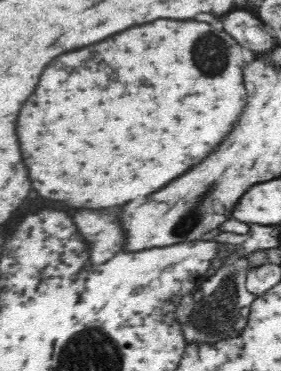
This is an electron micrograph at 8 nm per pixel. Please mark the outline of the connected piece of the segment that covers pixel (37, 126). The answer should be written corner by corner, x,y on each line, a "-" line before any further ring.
167,19
131,27
97,45
89,45
89,47
55,57
55,61
51,61
51,65
47,65
47,69
43,71
35,93
27,99
27,105
23,105
19,113
19,123
17,123
17,135
21,141
23,161
29,167
33,189
41,197
47,197
51,201
61,201
77,209
79,207
105,209
105,207
125,205
137,197
147,197
163,189
167,183
171,183
173,179
189,171
193,165
197,165
201,159
205,159
233,129
233,125
241,117
243,107
247,103
247,91
243,85
243,71
246,65
241,44
225,31
217,31
209,23
201,23
201,21
167,21

